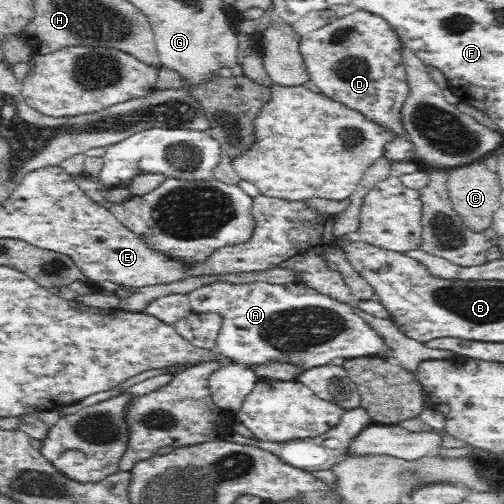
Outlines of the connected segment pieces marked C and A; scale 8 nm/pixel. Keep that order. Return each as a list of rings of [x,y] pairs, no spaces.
[[[483,160],[474,161],[467,165],[460,165],[449,169],[448,172],[448,193],[450,203],[455,213],[469,229],[474,232],[481,232],[491,228],[493,214],[500,207],[500,196],[503,189],[499,180],[499,174],[486,168]]]
[[[212,282],[188,294],[190,307],[198,312],[216,312],[224,317],[216,351],[231,362],[207,378],[214,406],[236,416],[244,397],[259,377],[249,368],[254,363],[292,362],[302,370],[331,361],[378,357],[391,358],[392,349],[381,333],[358,315],[352,303],[338,302],[299,283],[224,284]]]

